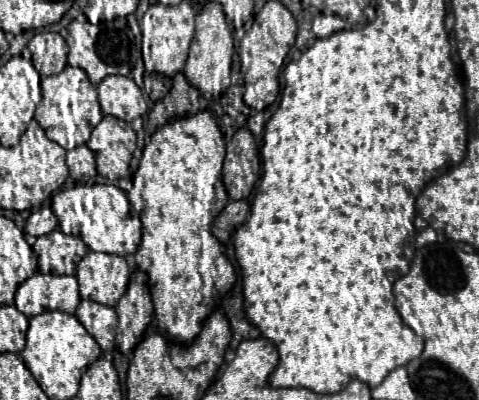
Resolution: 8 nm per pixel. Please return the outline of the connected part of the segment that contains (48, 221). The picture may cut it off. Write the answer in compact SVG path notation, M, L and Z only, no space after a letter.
M41 206L37 208L29 218L27 218L27 224L25 224L25 232L31 234L31 236L43 236L43 234L49 234L57 228L57 218L53 214L51 208L47 206Z

